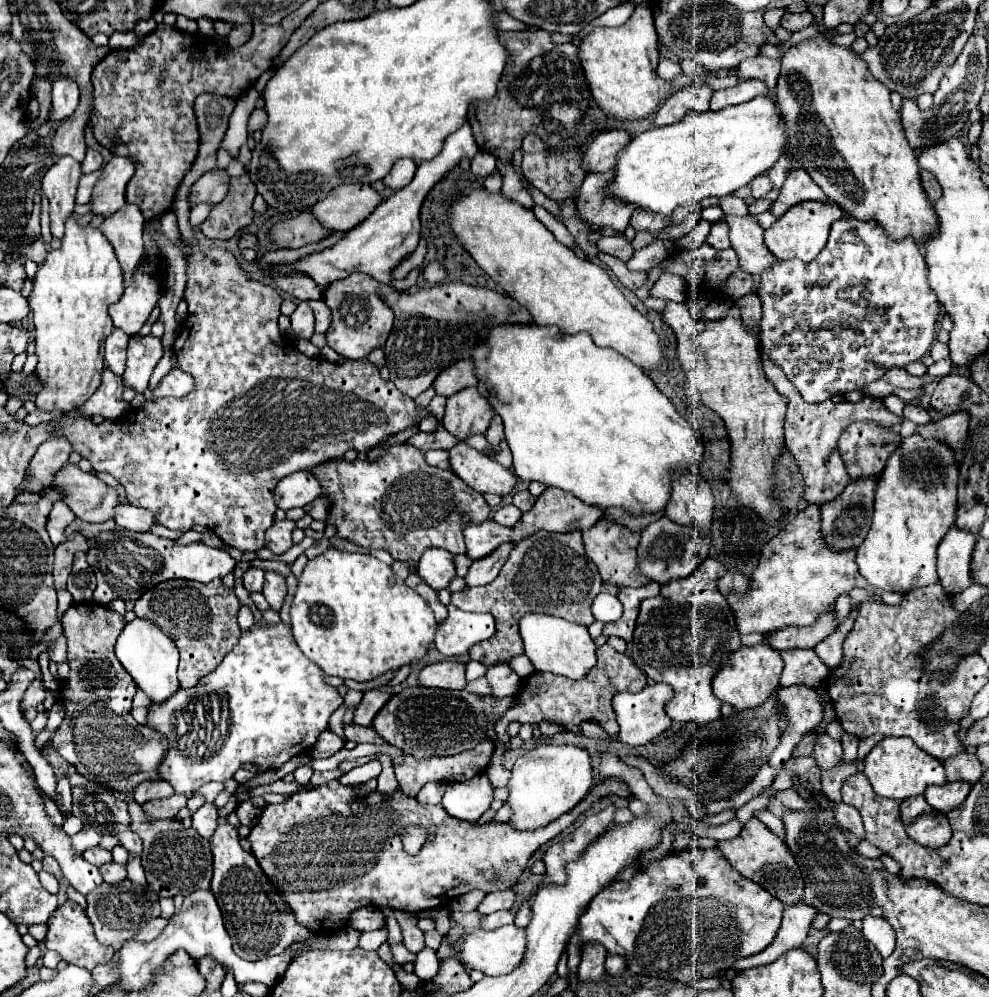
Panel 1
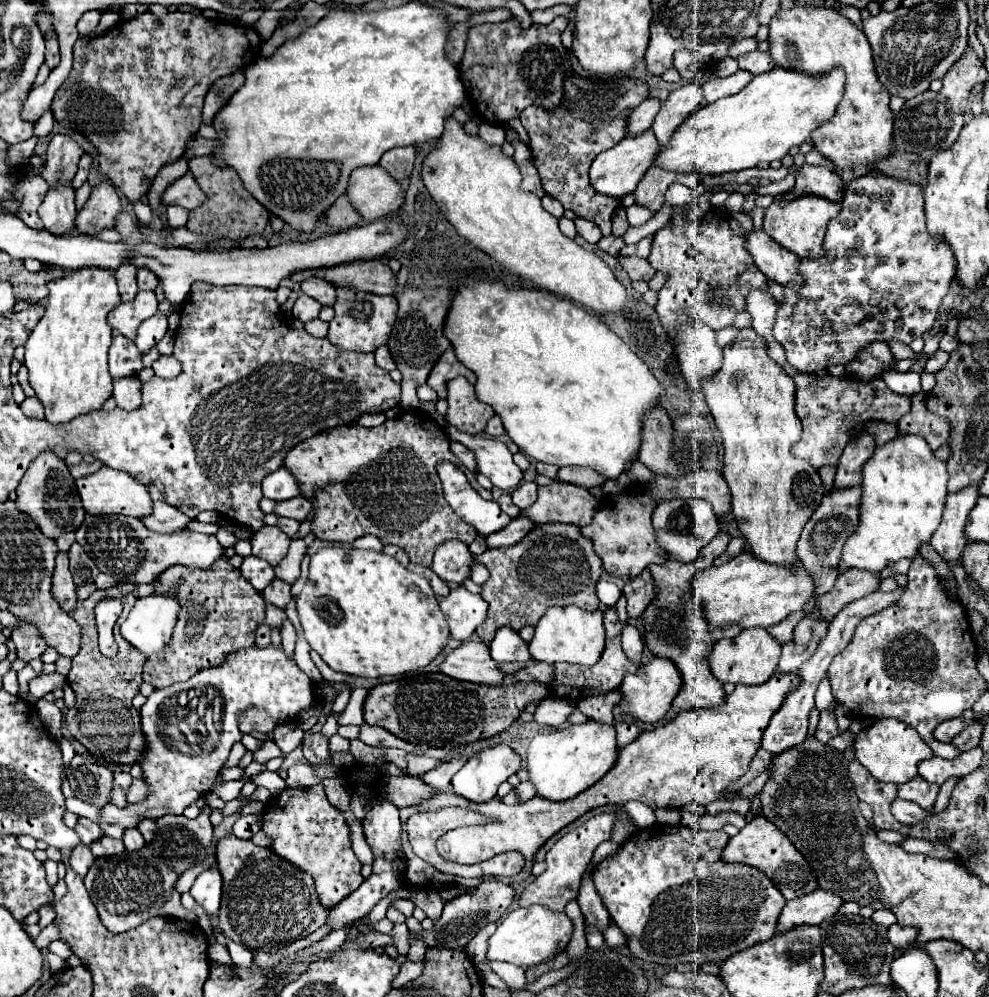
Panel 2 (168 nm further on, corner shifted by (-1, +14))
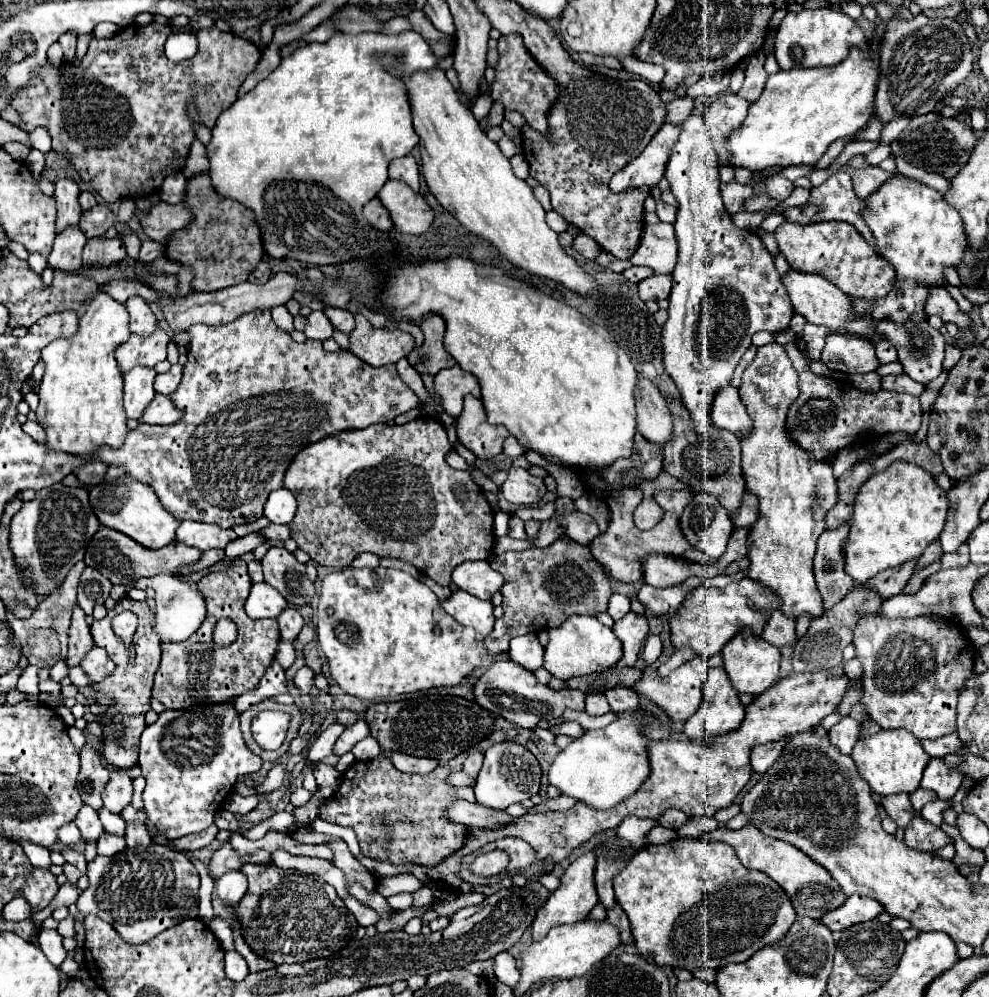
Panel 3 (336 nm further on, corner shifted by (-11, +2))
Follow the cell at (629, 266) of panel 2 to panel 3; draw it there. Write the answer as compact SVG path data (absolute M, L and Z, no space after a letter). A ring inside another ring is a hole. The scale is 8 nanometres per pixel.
M651 275L639 283L639 297L647 299L667 299L671 291L671 275Z

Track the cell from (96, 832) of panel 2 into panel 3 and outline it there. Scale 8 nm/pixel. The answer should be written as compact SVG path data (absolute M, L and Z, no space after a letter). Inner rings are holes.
M87 805L81 807L81 811L77 813L75 823L77 823L77 827L79 827L85 843L97 841L101 837L101 833L103 833L103 825L101 825L101 821L97 817L97 811L91 809L91 807L87 807Z

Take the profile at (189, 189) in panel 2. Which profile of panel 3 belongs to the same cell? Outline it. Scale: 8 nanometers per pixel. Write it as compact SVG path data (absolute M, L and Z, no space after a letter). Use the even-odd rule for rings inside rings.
M157 203L149 215L141 217L141 225L153 241L165 243L175 231L187 227L187 223L191 223L191 217L193 213L185 203Z

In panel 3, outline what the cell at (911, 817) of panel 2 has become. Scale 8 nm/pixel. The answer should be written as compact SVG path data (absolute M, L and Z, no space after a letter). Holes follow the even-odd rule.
M897 793L897 795L891 795L891 797L881 797L881 807L885 809L885 813L897 823L897 827L905 829L909 827L909 823L913 821L915 817L915 811L911 809L911 803L909 803L909 797L907 793Z

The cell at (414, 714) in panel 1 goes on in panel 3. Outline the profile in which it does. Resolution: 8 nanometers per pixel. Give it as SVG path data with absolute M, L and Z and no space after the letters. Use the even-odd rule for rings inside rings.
M417 695L393 703L377 703L365 711L371 735L377 739L381 749L401 751L415 757L433 757L449 761L459 753L471 751L479 741L493 733L495 717L477 705L475 701L457 695Z

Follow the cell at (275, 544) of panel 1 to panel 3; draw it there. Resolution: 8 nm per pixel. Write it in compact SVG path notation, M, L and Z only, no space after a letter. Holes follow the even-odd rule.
M283 545L271 547L261 561L265 583L273 585L289 605L301 607L309 605L315 595L315 585L305 575L305 565L295 559L291 551Z

